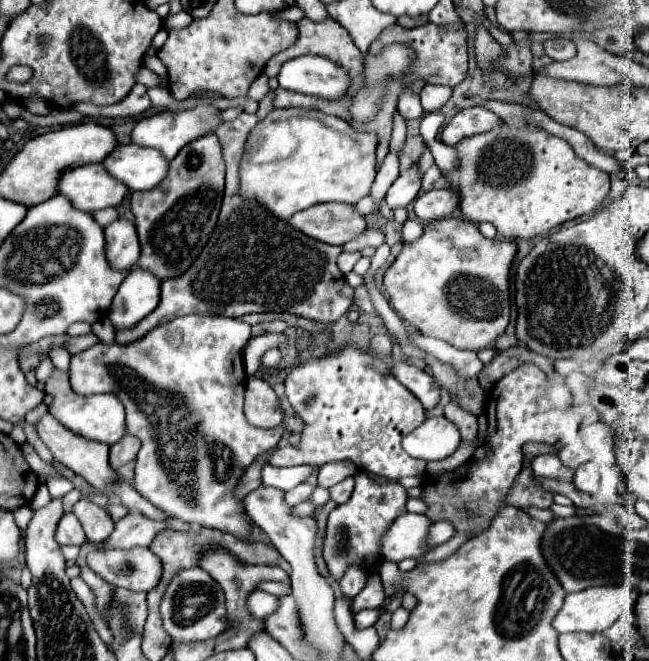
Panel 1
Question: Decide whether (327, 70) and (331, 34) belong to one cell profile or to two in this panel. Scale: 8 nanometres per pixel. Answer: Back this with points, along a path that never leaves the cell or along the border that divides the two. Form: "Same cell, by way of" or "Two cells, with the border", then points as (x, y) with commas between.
Two cells, with the border (296, 58), (308, 54), (318, 55), (338, 63), (346, 70), (350, 79), (347, 97)

